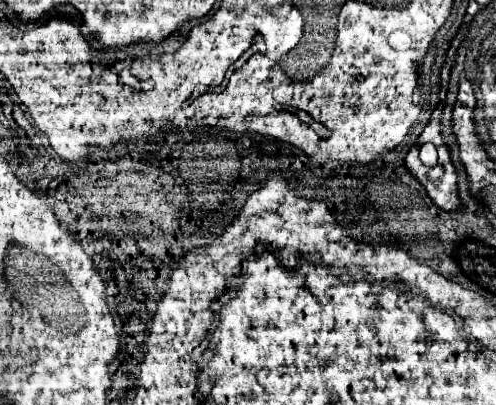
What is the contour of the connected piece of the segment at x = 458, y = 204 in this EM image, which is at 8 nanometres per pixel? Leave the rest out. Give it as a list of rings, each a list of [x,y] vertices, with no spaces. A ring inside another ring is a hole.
[[[411,147],[411,151],[405,157],[405,163],[407,163],[409,171],[427,189],[427,193],[435,205],[439,205],[445,211],[461,211],[463,201],[461,201],[459,189],[457,189],[457,173],[455,173],[455,167],[449,157],[447,157],[445,165],[427,167],[419,159],[419,149]]]

